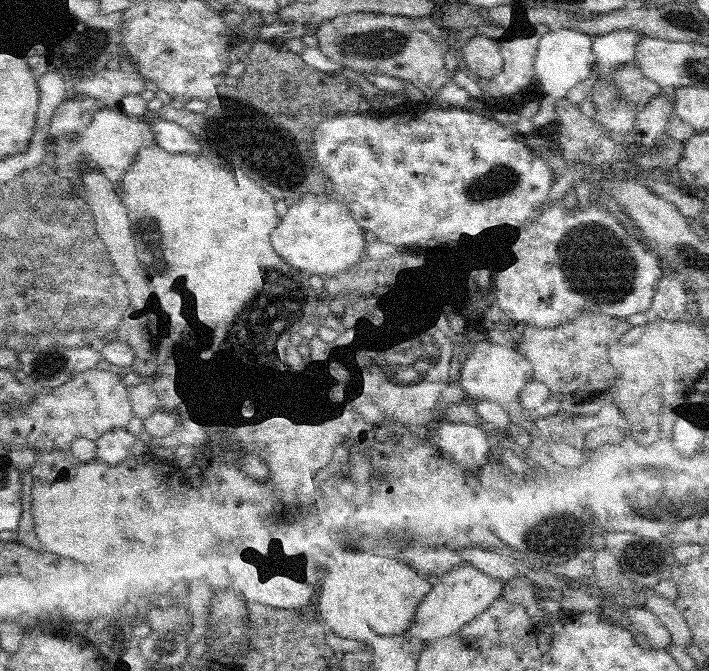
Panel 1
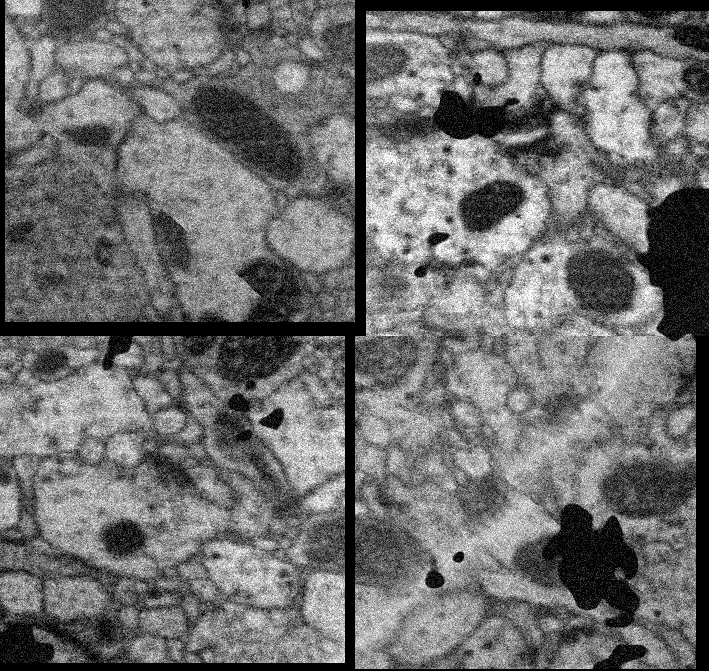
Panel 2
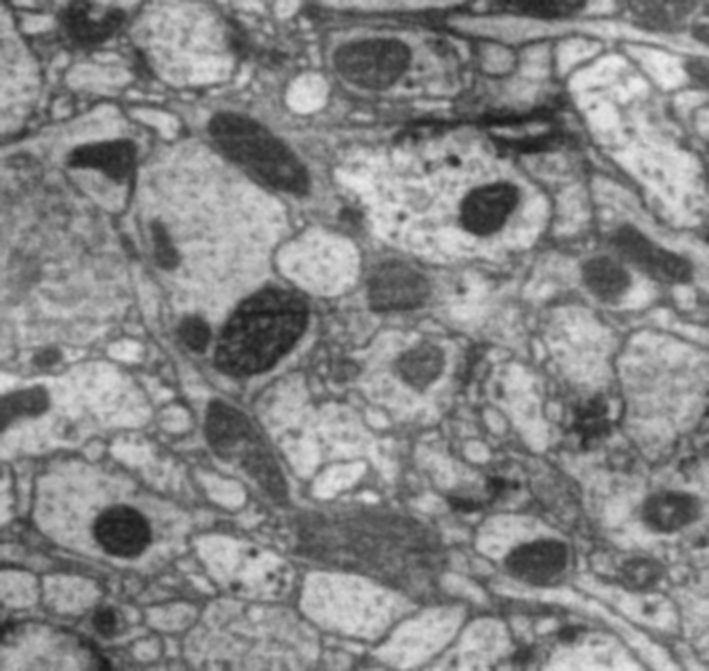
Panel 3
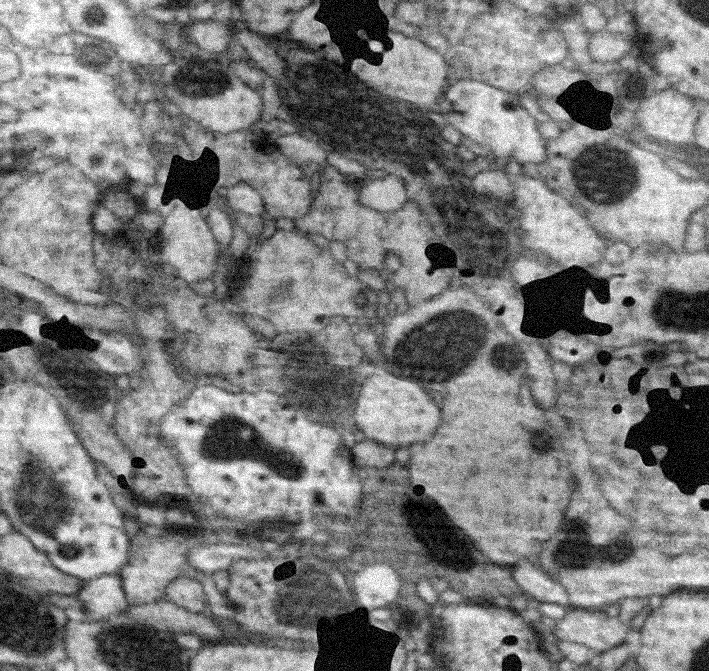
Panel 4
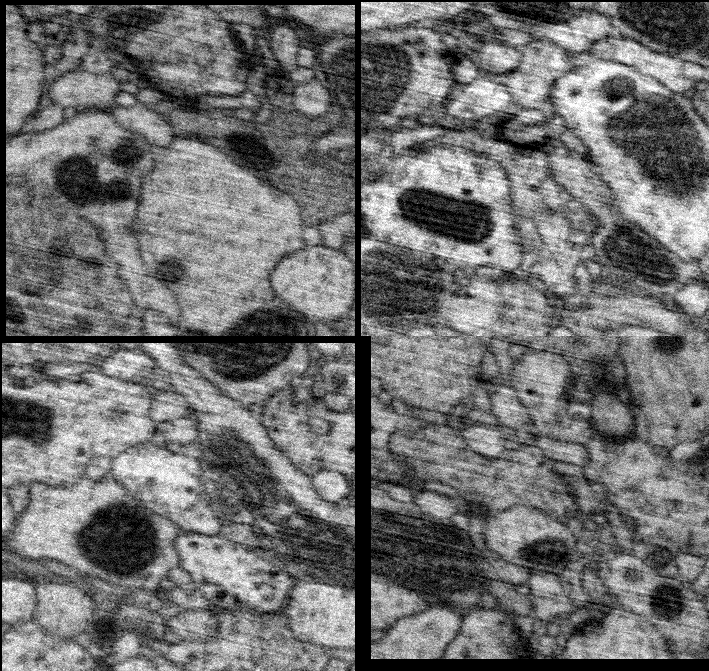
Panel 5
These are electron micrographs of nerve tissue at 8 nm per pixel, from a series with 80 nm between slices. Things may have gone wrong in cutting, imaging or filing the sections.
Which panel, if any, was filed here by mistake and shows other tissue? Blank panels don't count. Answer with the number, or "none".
none

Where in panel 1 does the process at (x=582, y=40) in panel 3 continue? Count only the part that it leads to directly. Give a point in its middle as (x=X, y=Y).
(x=565, y=57)

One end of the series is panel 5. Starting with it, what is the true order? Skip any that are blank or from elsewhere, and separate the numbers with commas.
5, 4, 3, 2, 1

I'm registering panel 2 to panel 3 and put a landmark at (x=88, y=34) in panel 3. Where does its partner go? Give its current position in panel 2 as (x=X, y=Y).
(x=74, y=15)

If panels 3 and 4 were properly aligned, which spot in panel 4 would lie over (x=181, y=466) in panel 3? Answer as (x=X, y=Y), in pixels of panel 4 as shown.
(x=534, y=229)

